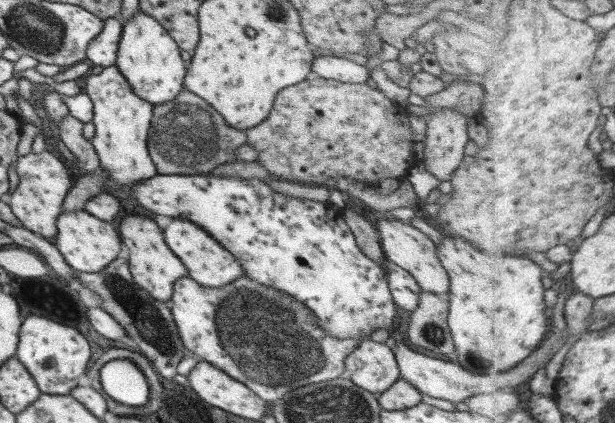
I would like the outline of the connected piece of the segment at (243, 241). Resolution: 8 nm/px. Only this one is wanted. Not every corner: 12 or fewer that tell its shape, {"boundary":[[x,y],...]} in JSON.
{"boundary":[[157,174],[122,195],[203,228],[337,339],[399,313],[342,209],[265,179]]}

